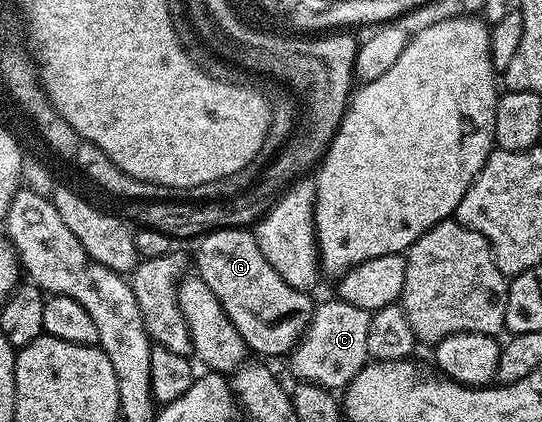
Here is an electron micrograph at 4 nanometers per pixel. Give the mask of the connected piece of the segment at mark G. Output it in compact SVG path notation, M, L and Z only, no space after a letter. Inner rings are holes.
M233 227L208 231L201 236L198 245L196 274L208 289L212 289L247 348L262 355L289 356L306 332L315 300L310 300L303 288L288 285L288 281L268 265L253 230Z

